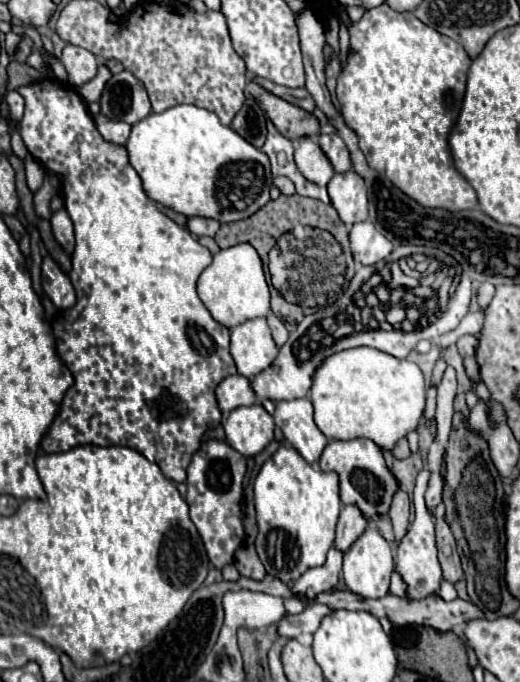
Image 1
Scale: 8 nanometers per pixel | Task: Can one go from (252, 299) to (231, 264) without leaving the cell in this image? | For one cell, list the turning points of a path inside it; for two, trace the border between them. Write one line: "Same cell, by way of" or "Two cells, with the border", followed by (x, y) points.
Same cell, by way of (243, 281)

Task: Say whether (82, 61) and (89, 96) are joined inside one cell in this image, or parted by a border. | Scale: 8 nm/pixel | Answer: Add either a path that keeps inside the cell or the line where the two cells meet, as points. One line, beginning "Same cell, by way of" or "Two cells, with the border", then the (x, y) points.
Two cells, with the border (79, 89), (80, 86), (83, 86), (96, 76), (101, 63)

